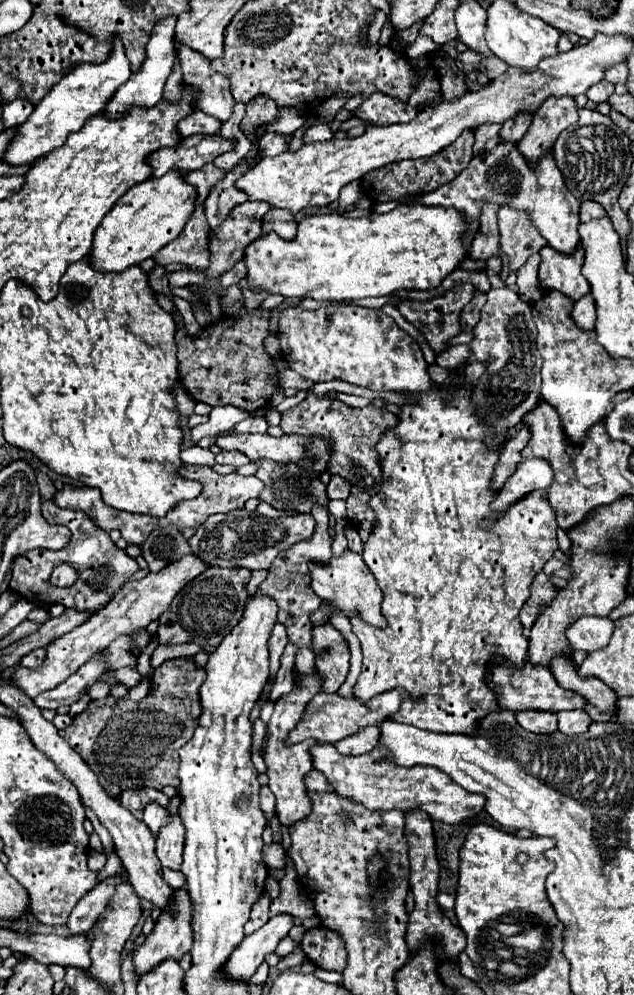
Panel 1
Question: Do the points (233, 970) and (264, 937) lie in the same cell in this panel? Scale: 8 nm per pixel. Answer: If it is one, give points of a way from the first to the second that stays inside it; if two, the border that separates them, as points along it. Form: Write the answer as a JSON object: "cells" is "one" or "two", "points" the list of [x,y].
{"cells":"one","points":[[247,951]]}

